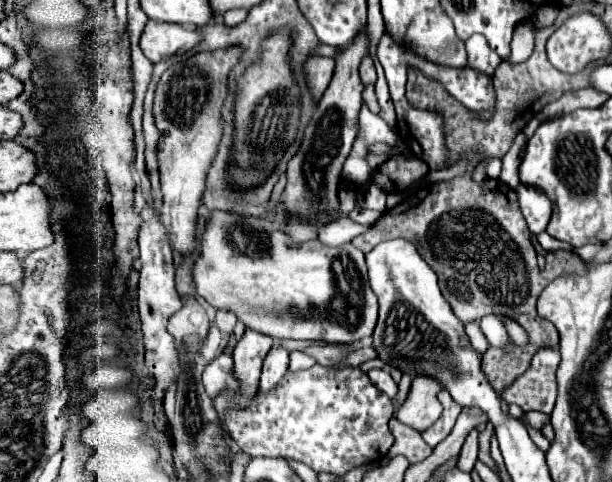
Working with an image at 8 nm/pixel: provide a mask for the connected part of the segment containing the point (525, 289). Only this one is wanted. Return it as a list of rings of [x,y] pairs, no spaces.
[[[464,176],[422,188],[422,192],[415,193],[408,202],[386,210],[368,232],[352,240],[352,246],[366,254],[382,240],[394,238],[404,238],[416,244],[422,258],[438,274],[442,296],[462,322],[480,320],[486,314],[504,314],[514,318],[526,330],[526,346],[508,348],[504,358],[484,358],[482,368],[498,394],[530,366],[538,348],[558,346],[556,326],[540,318],[538,312],[534,314],[536,300],[554,278],[562,274],[584,274],[586,264],[578,254],[568,252],[568,268],[544,266],[538,274],[536,252],[528,238],[528,226],[520,212],[516,192],[500,180],[484,180],[480,186],[470,176]]]

